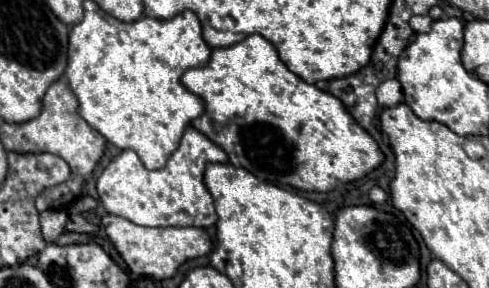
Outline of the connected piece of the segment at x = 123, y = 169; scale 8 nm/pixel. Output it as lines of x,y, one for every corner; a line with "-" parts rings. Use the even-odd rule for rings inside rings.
189,126
179,148
161,170
147,170
133,150
123,150
97,180
99,198
109,214
127,218
139,226
197,226
209,228
217,222
213,198
203,182
207,162
227,164
227,154
203,132

